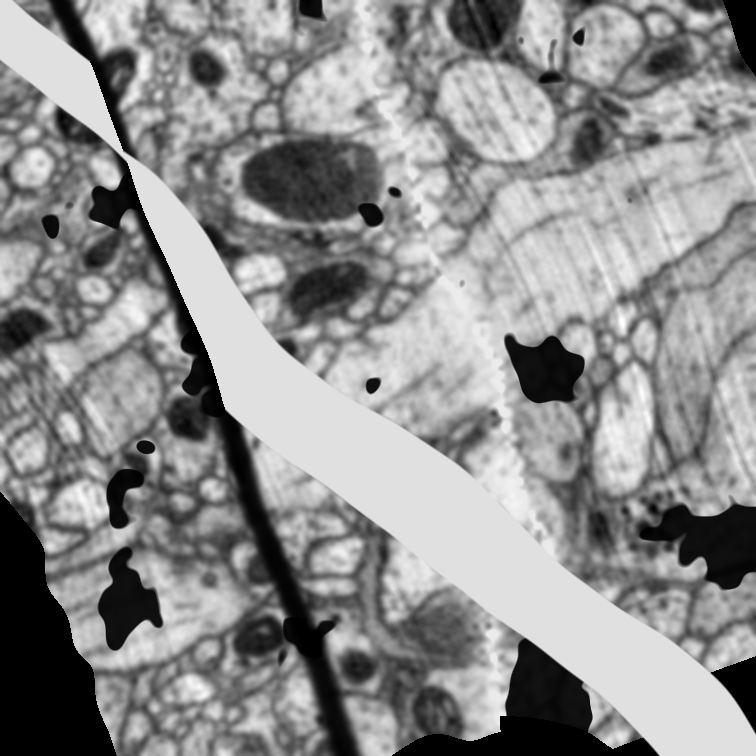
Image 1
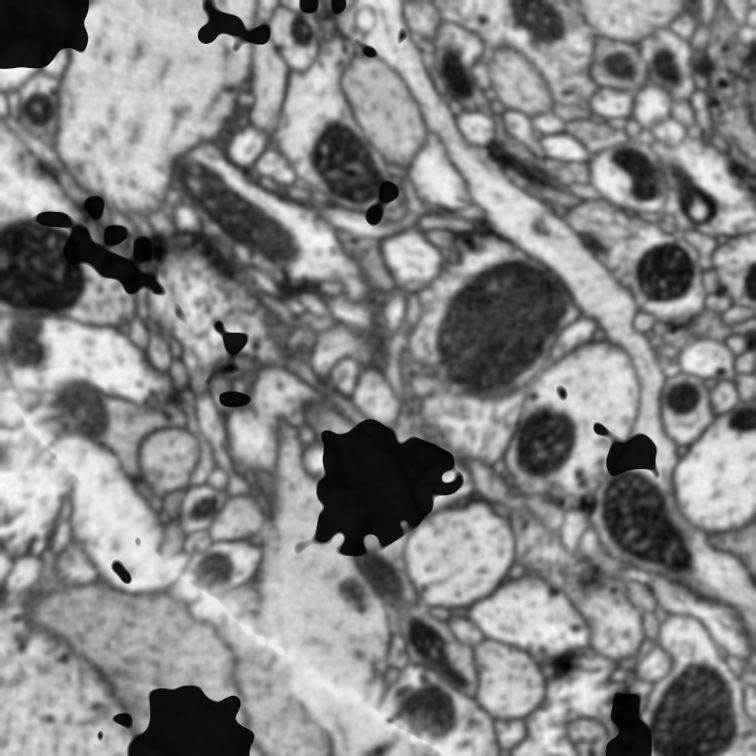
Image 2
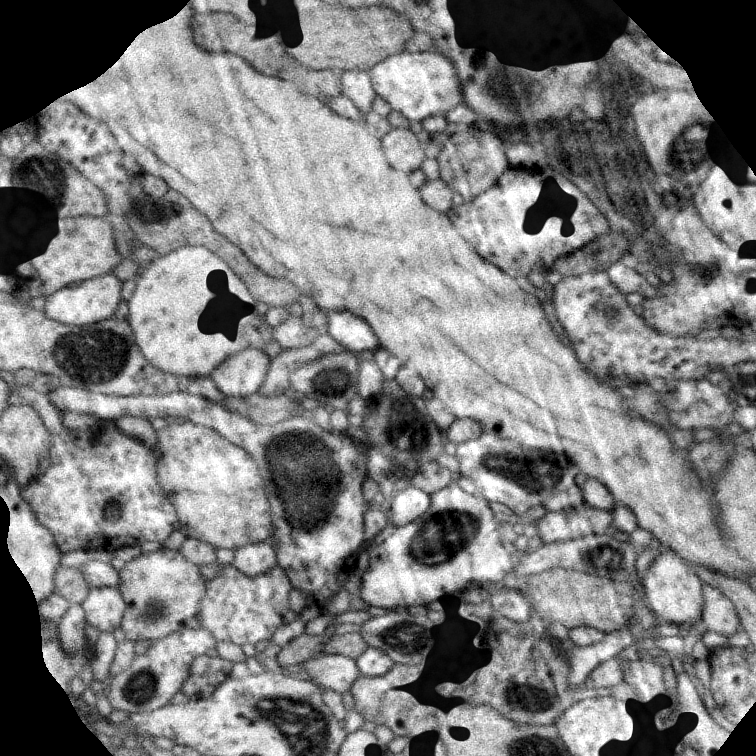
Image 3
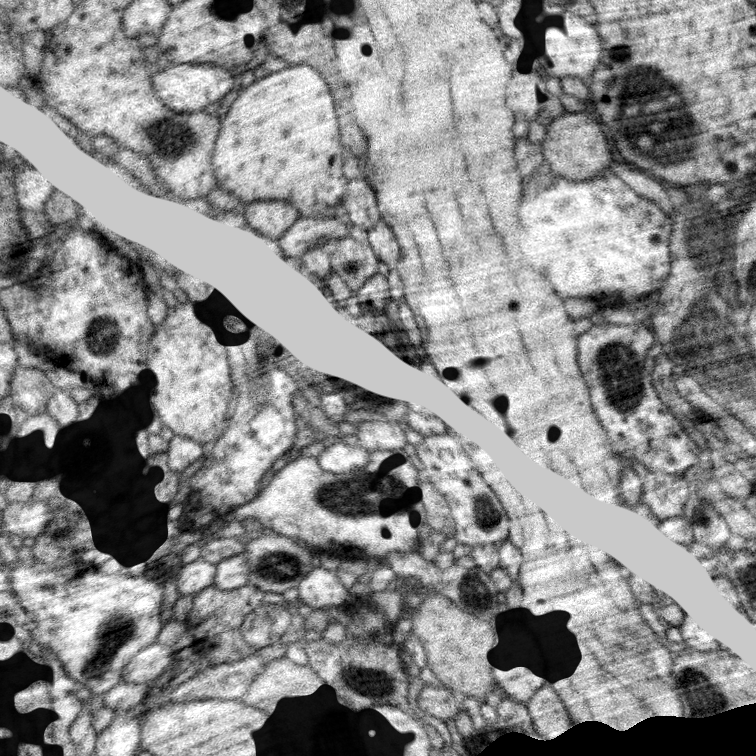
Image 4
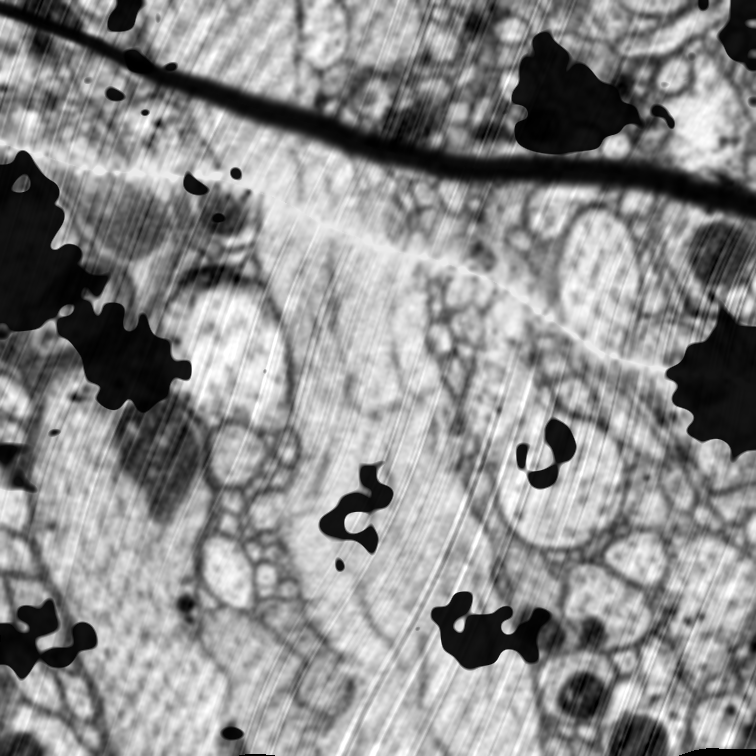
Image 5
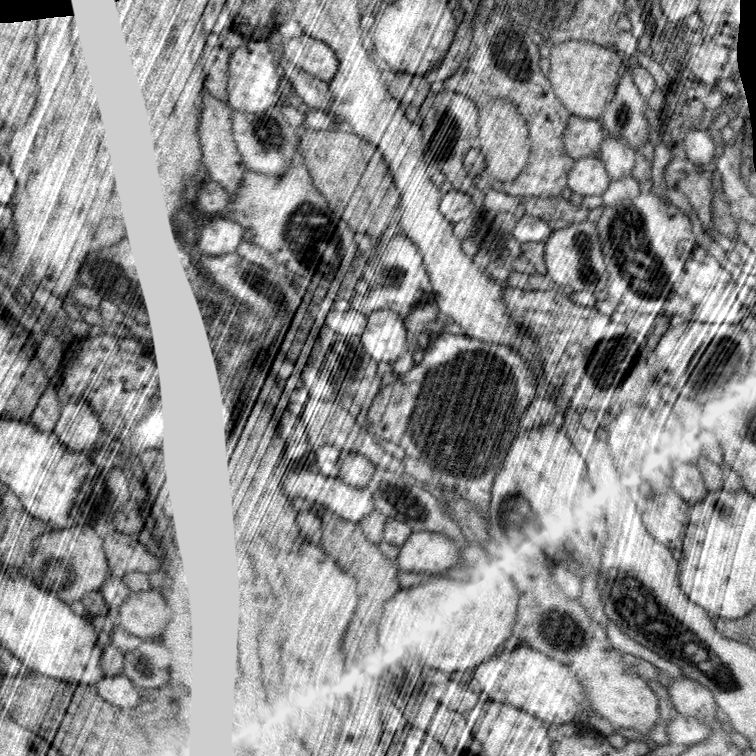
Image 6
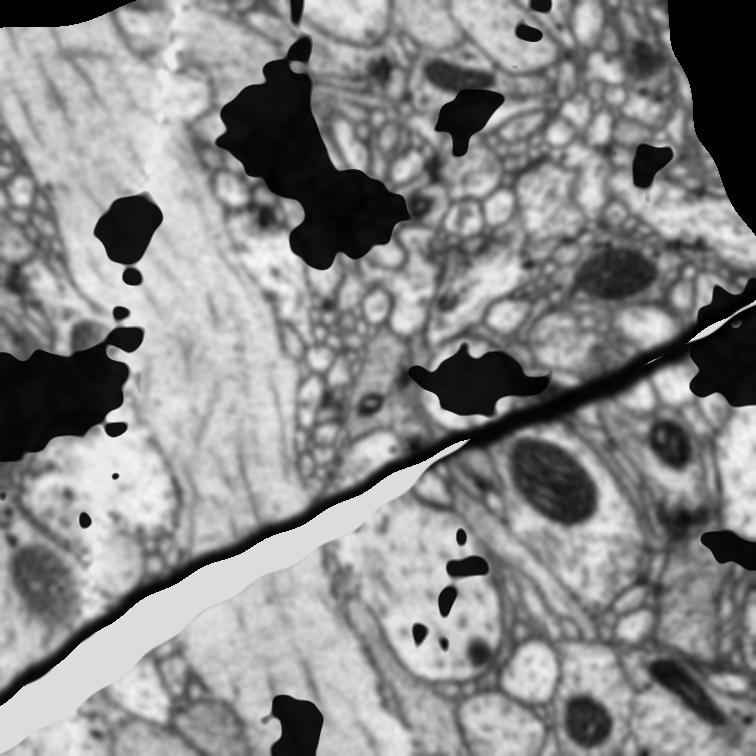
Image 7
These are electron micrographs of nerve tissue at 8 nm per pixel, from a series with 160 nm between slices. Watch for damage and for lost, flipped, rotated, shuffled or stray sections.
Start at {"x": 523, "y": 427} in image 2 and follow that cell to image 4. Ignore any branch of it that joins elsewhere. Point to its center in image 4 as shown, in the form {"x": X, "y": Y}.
{"x": 188, "y": 379}

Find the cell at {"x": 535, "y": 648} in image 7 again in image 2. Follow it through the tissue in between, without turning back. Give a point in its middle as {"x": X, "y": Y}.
{"x": 525, "y": 613}

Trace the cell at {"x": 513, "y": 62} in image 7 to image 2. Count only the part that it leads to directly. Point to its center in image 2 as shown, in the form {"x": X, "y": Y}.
{"x": 627, "y": 6}

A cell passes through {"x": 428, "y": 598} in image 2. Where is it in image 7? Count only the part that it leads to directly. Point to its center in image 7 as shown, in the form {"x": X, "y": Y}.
{"x": 429, "y": 588}

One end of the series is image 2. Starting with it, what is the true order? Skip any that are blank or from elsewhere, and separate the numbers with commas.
2, 6, 1, 3, 4, 5, 7

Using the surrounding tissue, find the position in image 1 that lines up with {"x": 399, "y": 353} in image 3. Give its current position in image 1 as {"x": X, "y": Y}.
{"x": 415, "y": 288}

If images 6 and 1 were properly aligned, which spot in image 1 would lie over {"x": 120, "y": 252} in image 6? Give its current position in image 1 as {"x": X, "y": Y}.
{"x": 244, "y": 544}

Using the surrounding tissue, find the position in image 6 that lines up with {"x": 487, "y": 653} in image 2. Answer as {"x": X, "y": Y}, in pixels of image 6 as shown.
{"x": 484, "y": 720}

